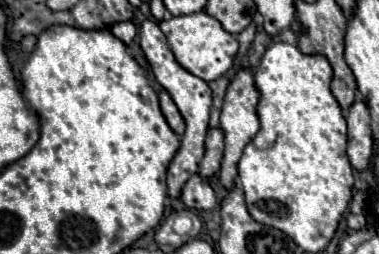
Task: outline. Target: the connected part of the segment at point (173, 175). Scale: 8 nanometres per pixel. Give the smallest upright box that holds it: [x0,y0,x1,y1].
[140,20,212,198]

